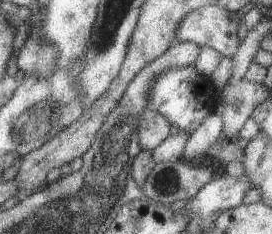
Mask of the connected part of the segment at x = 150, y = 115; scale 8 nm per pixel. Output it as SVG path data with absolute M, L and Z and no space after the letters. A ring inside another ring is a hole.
M146 108L139 117L137 130L142 150L152 151L170 136L170 122L158 112Z

